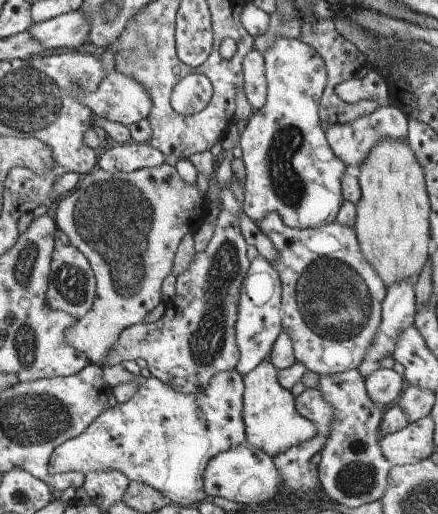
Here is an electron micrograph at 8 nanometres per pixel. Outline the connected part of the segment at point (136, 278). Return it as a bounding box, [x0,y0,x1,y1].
[52,162,208,364]

